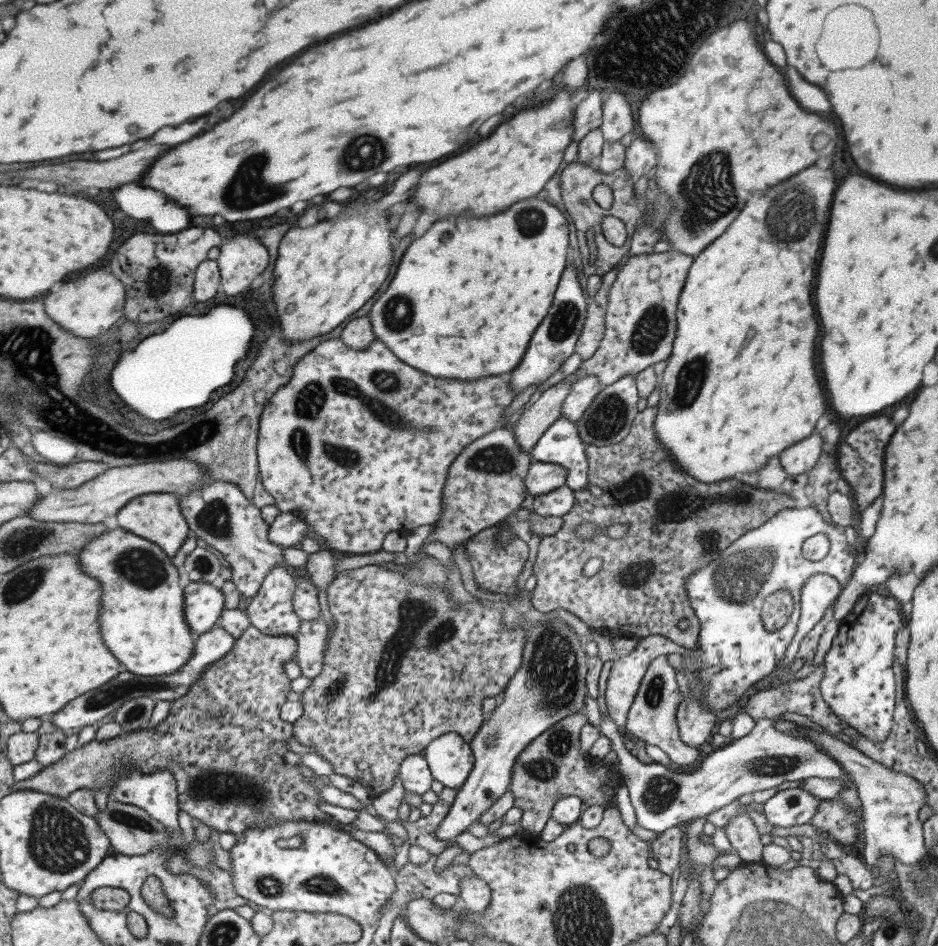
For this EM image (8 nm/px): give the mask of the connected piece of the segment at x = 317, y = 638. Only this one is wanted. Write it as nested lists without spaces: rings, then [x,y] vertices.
[[[323,617],[300,619],[298,633],[294,636],[296,653],[293,661],[297,663],[300,675],[312,679],[319,674],[323,662],[323,649],[326,639],[326,626]]]

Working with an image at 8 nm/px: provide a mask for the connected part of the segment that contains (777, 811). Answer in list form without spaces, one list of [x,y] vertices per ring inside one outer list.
[[[799,788],[779,790],[765,800],[761,812],[773,827],[791,827],[809,823],[817,811],[819,799]]]

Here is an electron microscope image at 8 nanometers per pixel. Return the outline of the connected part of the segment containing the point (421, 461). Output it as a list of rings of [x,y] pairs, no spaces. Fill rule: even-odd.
[[[337,338],[325,340],[319,346],[315,346],[309,354],[303,355],[303,358],[293,367],[290,379],[270,396],[261,412],[256,434],[257,472],[261,478],[261,484],[264,486],[265,492],[273,498],[278,512],[283,514],[294,512],[300,518],[304,518],[304,522],[311,532],[315,532],[321,538],[319,542],[323,547],[327,545],[327,550],[373,554],[381,549],[383,537],[388,532],[412,531],[417,526],[436,522],[442,509],[440,500],[448,466],[467,444],[504,424],[503,413],[514,398],[514,390],[510,387],[510,381],[507,376],[502,375],[483,376],[483,378],[467,380],[467,382],[431,378],[431,376],[427,376],[427,374],[423,376],[419,370],[409,368],[407,364],[399,362],[395,355],[391,354],[391,351],[376,339],[365,349],[357,350],[345,346]]]

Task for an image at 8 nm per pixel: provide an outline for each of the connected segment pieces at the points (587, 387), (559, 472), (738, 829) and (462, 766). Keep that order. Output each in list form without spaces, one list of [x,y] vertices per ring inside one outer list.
[[[585,376],[577,379],[571,384],[563,404],[561,404],[561,417],[575,422],[585,408],[591,404],[591,400],[595,400],[595,396],[603,388],[598,383],[596,376]]]
[[[533,460],[529,463],[524,476],[524,487],[528,498],[537,494],[551,492],[554,488],[564,485],[566,468],[558,464]]]
[[[747,815],[733,816],[723,830],[732,851],[737,853],[742,862],[761,860],[763,845],[759,841],[760,835]]]
[[[445,733],[434,738],[424,749],[423,759],[432,780],[456,791],[463,786],[474,757],[470,747],[457,733]]]

